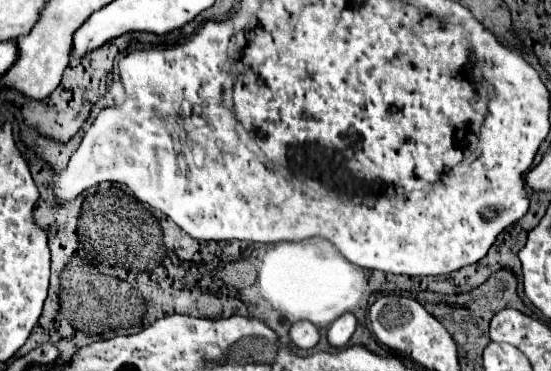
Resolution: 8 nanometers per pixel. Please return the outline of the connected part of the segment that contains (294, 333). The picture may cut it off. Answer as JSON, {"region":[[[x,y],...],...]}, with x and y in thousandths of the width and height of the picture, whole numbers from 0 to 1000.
{"region":[[[546,863],[546,868],[528,879],[525,911],[528,911],[532,933],[539,933],[546,943],[564,943],[579,922],[579,889],[575,889],[572,873],[564,873],[557,863]]]}

